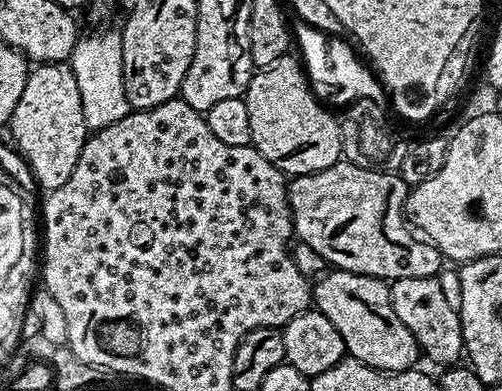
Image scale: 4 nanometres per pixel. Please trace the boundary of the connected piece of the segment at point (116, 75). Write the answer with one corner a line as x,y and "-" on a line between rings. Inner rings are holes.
121,32
94,33
91,37
79,36
68,64
76,75
76,84
80,87
80,103
84,107
84,123
87,130
108,127
131,112
128,99
124,95

